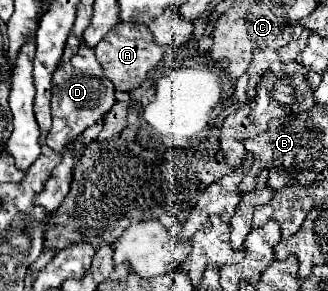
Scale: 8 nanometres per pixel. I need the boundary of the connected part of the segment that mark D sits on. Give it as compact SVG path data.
M83 42L79 46L77 56L73 56L67 64L59 64L53 74L53 98L51 98L51 116L53 126L47 136L47 146L55 152L63 152L63 148L85 128L93 126L97 120L105 118L105 114L115 104L115 90L113 84L101 74L99 62Z

